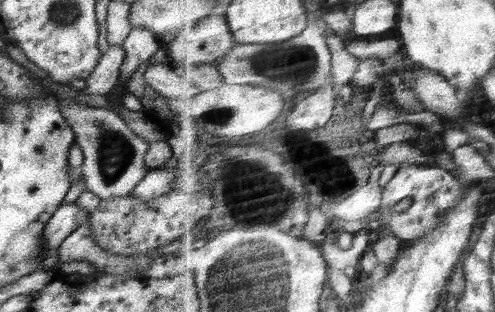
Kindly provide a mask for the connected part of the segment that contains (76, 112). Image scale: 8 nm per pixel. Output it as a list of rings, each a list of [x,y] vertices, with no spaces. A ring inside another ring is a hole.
[[[65,99],[59,101],[59,110],[75,134],[75,144],[82,150],[84,159],[79,170],[82,171],[86,191],[101,199],[124,197],[132,193],[149,171],[144,160],[149,147],[148,142],[128,127],[114,106],[92,107]]]

